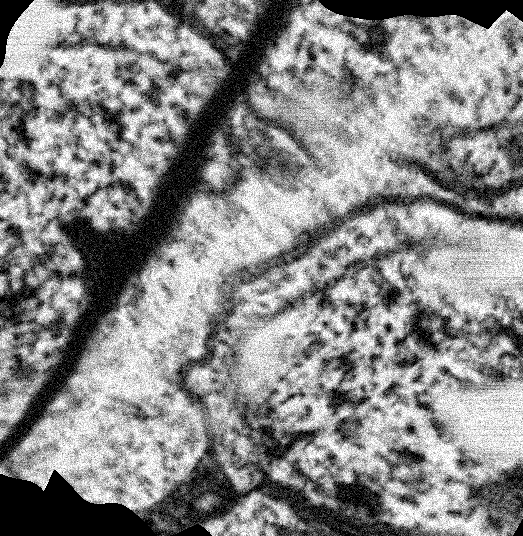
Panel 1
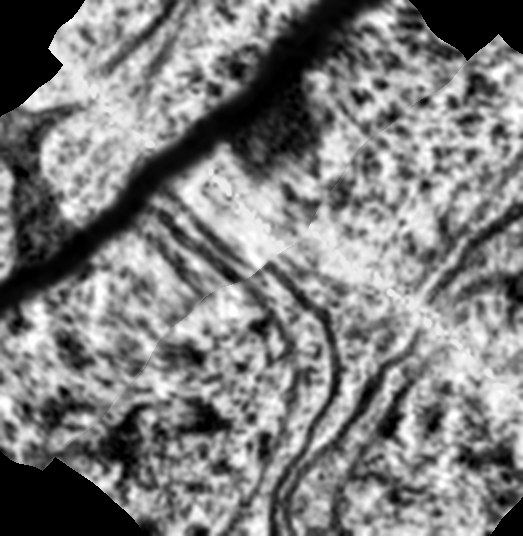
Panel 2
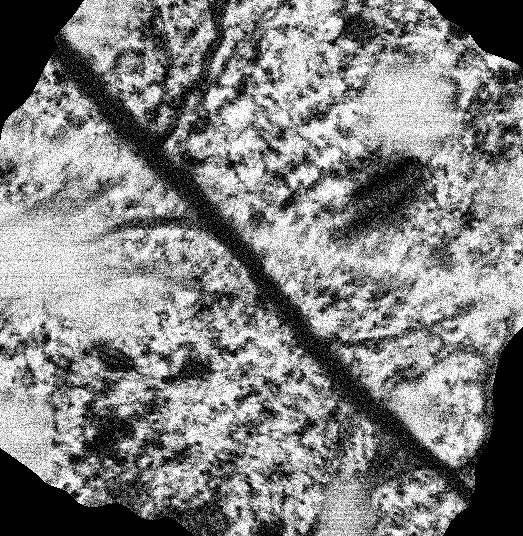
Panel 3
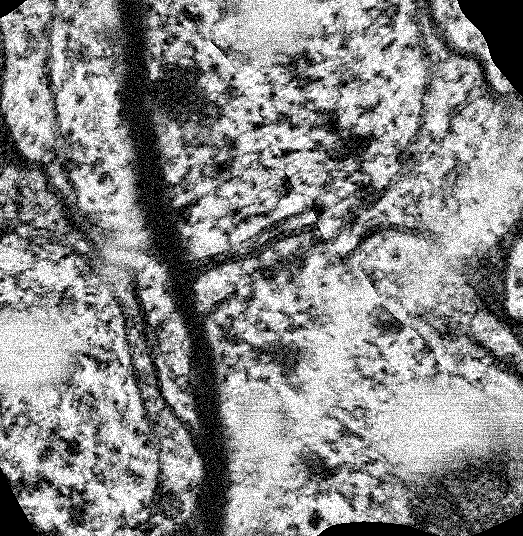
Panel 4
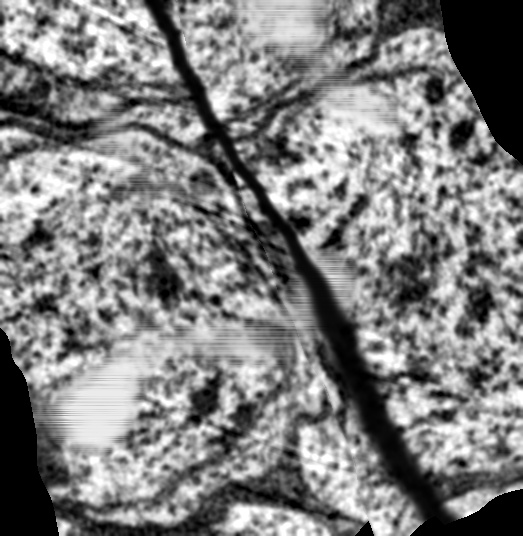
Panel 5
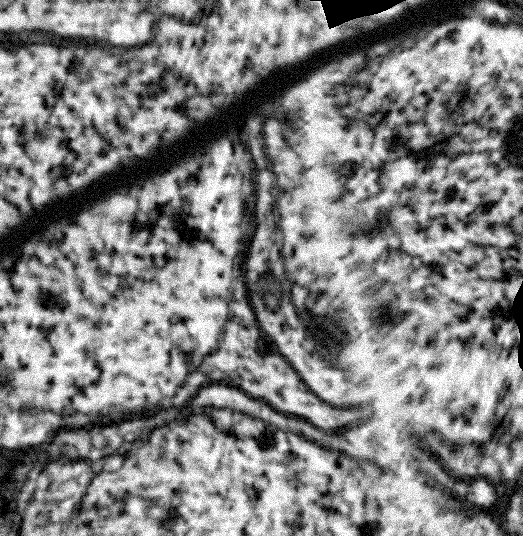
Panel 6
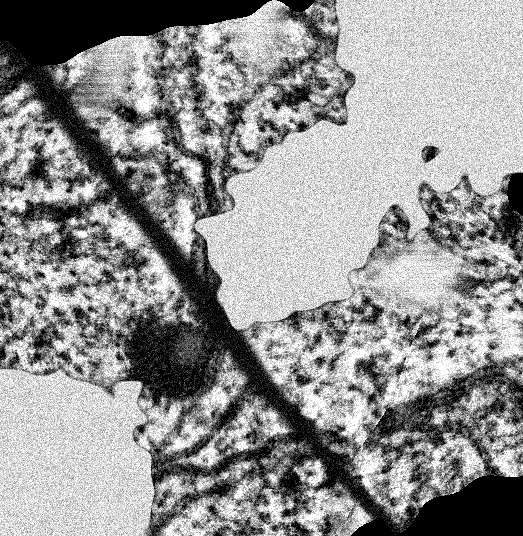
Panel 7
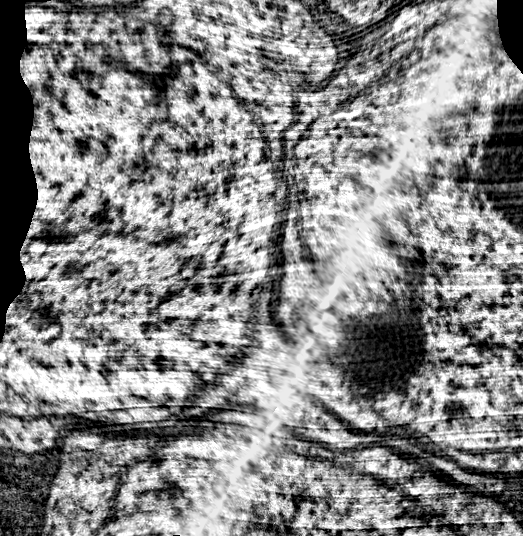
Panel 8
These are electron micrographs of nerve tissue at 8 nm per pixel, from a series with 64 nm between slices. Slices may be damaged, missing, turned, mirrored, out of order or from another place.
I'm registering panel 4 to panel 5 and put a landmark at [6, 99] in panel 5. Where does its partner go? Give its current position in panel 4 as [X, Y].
[187, 530]

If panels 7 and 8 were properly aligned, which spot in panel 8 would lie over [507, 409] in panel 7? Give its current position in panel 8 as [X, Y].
[79, 467]

